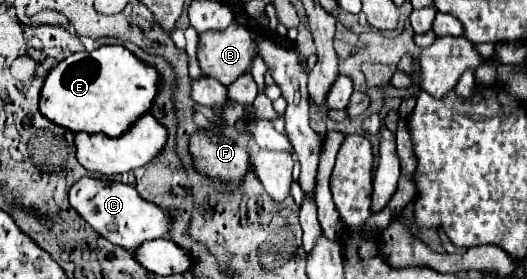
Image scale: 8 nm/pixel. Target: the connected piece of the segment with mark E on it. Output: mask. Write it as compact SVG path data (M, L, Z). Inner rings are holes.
M120 44L112 46L100 46L94 52L76 52L70 54L66 60L58 62L40 92L40 112L48 116L48 120L70 128L72 132L92 132L92 134L106 134L106 136L120 136L132 124L148 114L154 106L154 100L160 92L160 74L154 66L146 64L144 60L138 60L128 48Z

